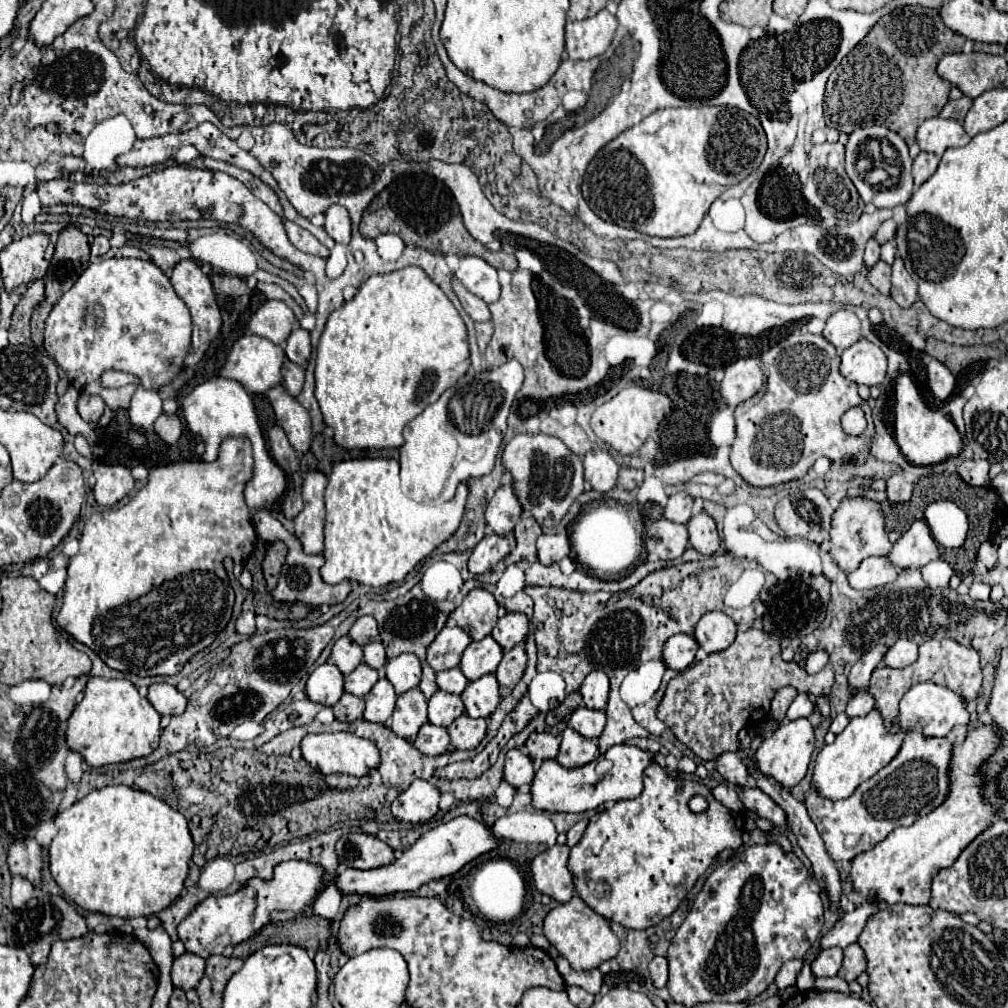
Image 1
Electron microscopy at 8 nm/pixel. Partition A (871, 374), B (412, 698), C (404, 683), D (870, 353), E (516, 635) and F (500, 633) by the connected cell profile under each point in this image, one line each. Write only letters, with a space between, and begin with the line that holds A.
A D
B
C
E F

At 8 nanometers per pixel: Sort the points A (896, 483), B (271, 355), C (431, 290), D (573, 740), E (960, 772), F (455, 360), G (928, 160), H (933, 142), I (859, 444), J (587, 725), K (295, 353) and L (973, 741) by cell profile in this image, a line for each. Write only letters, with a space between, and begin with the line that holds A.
A
B
C F
D
E L
G
H
I
J
K

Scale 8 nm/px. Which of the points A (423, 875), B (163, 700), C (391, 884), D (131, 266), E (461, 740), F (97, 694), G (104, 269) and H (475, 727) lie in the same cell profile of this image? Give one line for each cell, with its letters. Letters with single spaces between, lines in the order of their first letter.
A C
B
D G
E H
F

